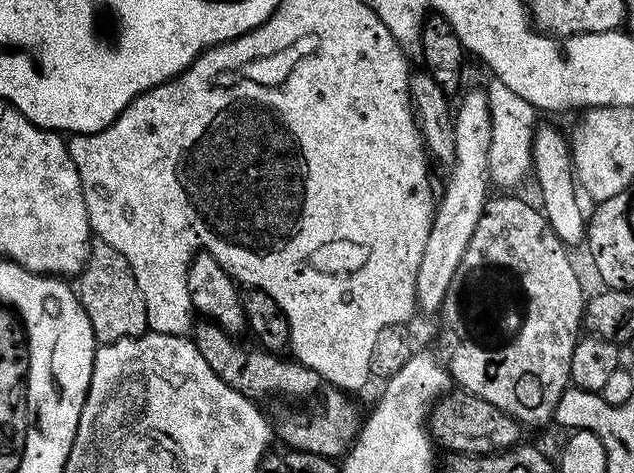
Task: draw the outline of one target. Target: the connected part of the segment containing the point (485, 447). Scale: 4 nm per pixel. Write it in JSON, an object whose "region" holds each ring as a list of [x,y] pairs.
{"region":[[[461,387],[443,393],[434,402],[428,418],[428,428],[431,438],[441,448],[443,445],[450,449],[446,451],[451,454],[470,453],[474,457],[511,449],[523,440],[524,433],[523,426],[518,424],[517,419],[500,411],[500,407],[488,403],[488,399],[480,399],[475,393],[468,393]]]}

